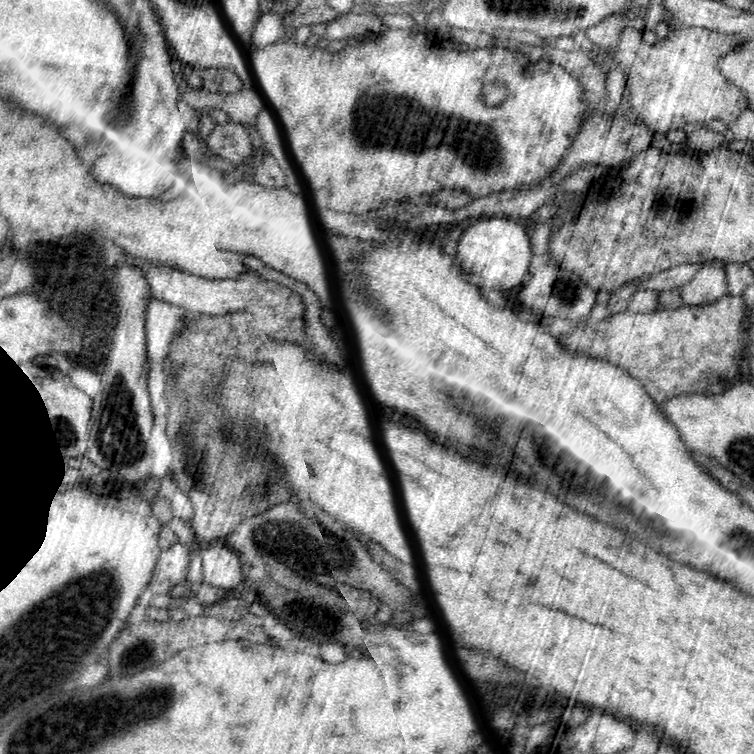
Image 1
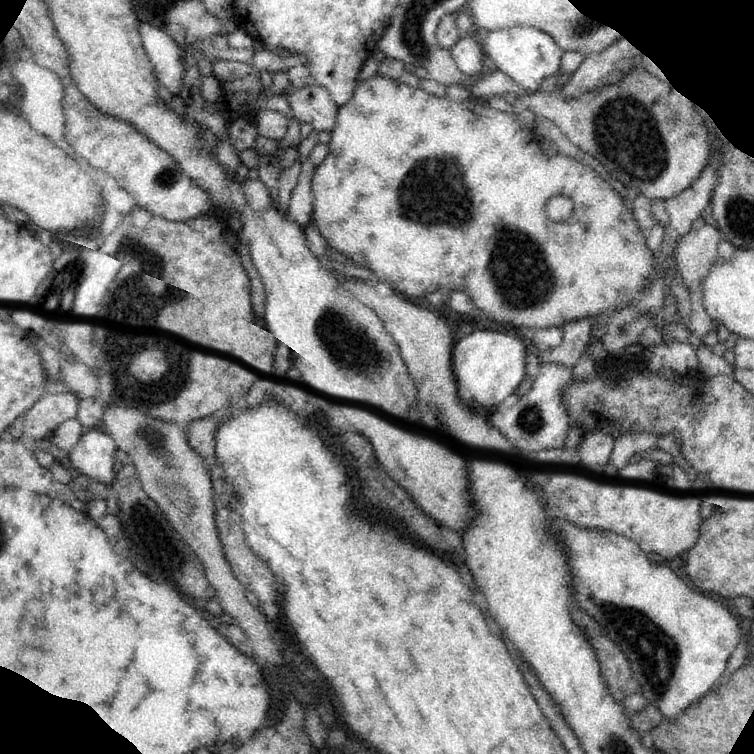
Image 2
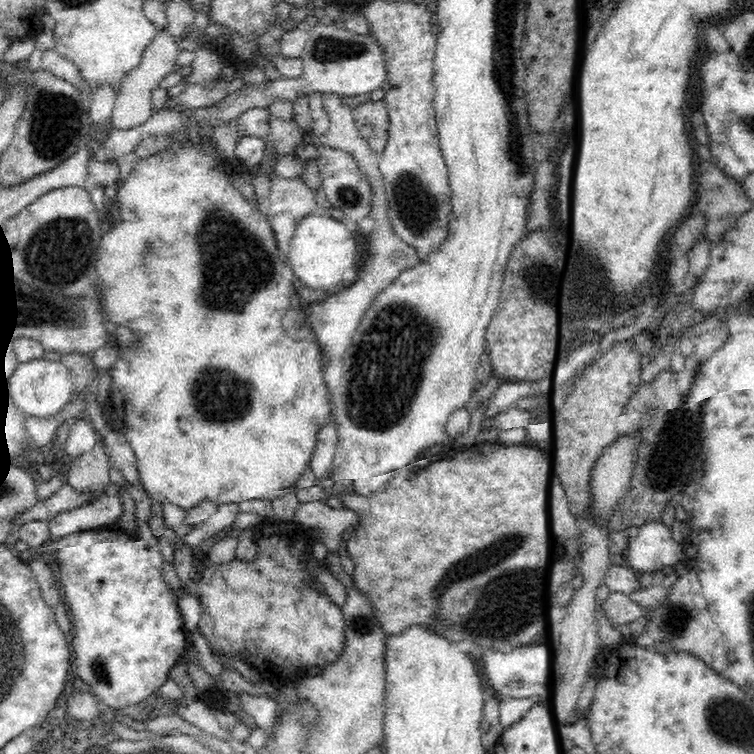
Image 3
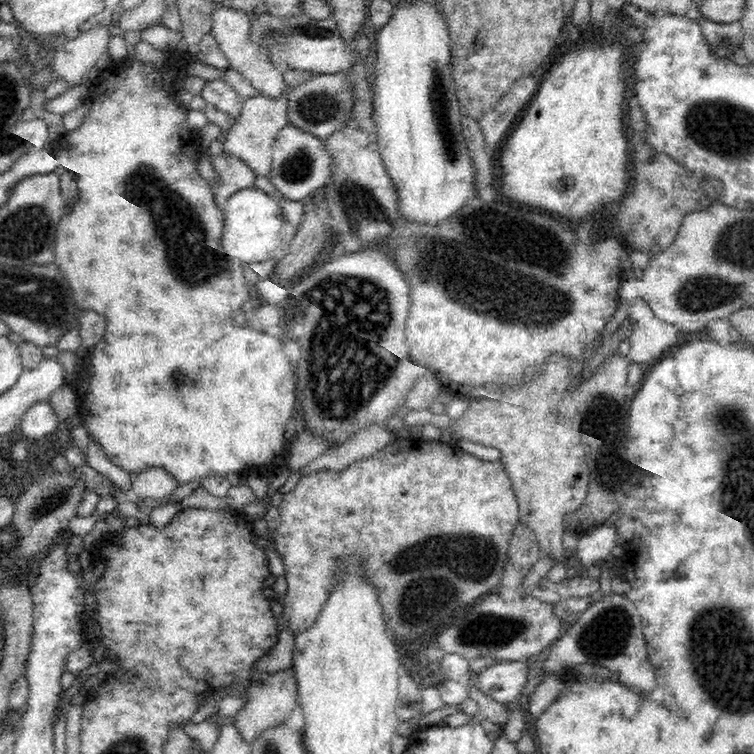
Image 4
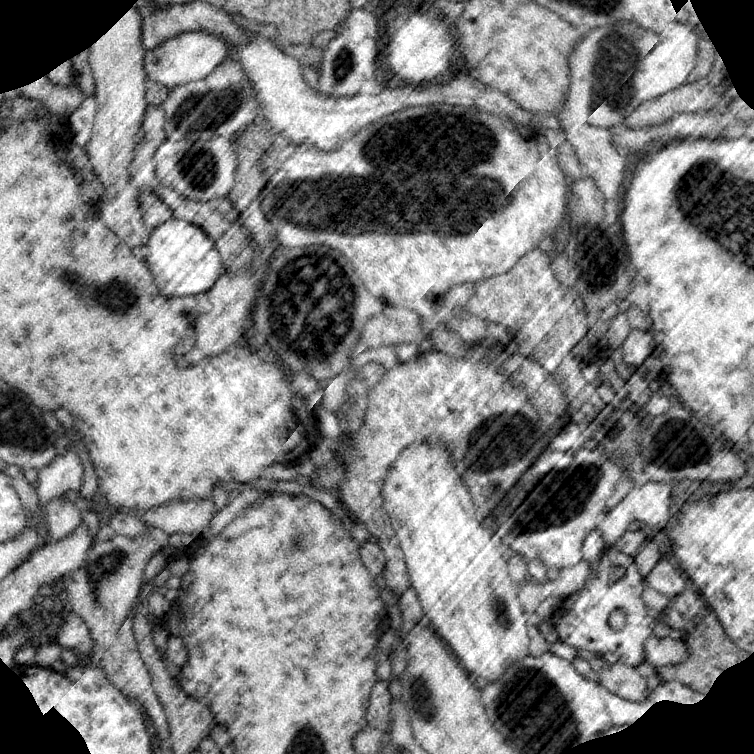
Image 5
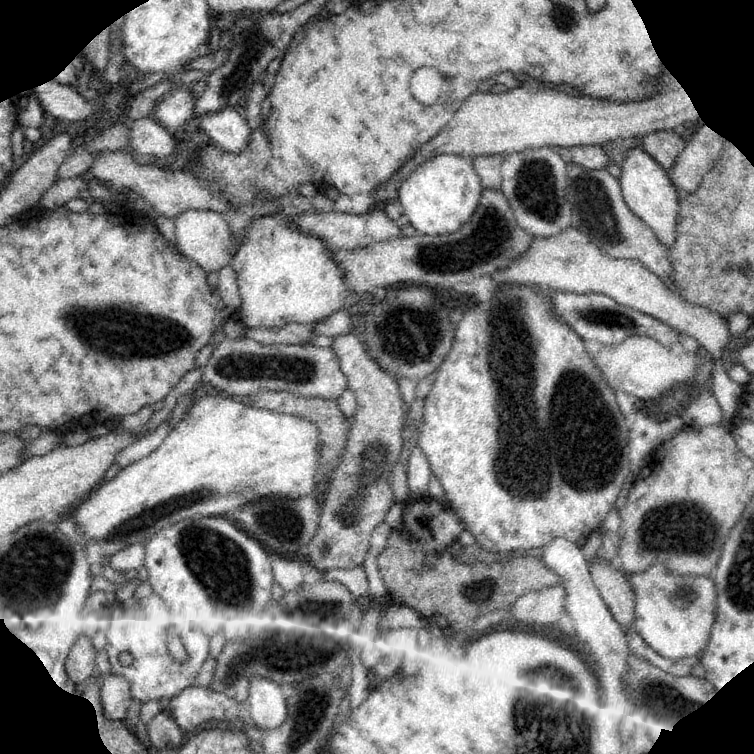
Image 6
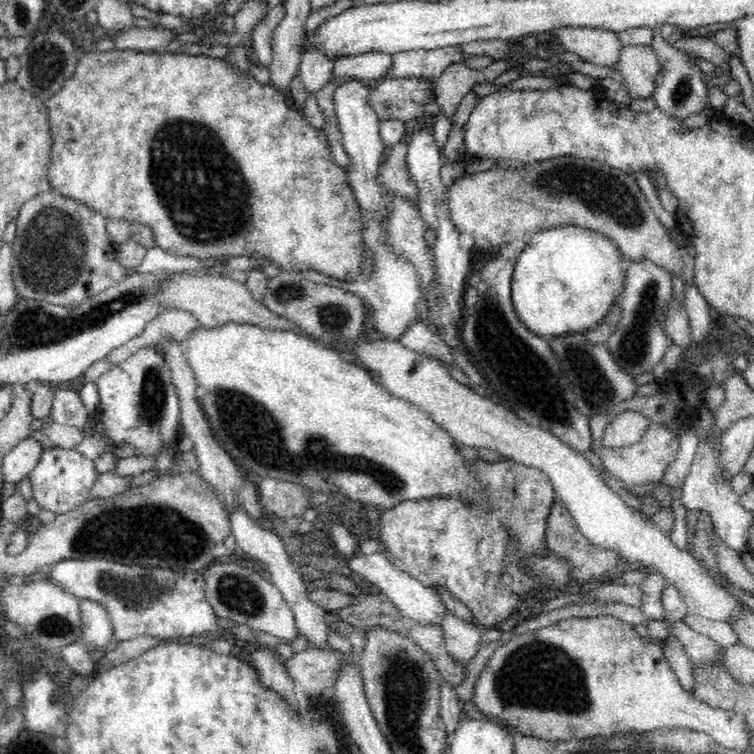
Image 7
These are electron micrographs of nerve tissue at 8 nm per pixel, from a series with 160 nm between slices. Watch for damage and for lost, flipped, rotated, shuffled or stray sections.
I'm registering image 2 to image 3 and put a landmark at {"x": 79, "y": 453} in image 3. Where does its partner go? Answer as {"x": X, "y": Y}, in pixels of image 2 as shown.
{"x": 459, "y": 57}

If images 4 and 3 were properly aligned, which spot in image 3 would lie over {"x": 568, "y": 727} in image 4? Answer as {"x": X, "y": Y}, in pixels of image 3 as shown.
{"x": 635, "y": 713}

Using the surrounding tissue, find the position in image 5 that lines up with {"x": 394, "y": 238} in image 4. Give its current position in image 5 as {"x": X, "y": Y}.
{"x": 315, "y": 210}

